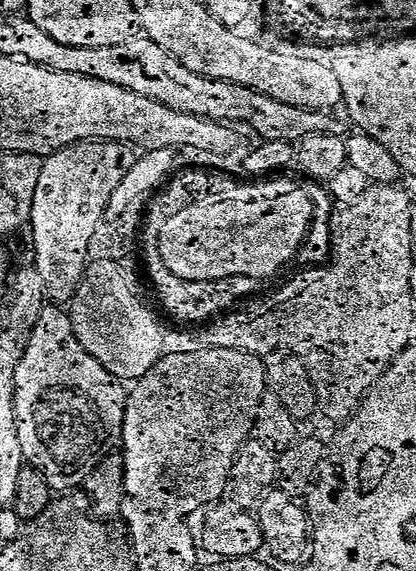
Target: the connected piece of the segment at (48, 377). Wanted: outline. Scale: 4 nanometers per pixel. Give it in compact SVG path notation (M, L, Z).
M48 305L45 306L42 317L38 321L38 325L34 325L34 333L30 333L30 341L26 345L26 353L22 357L22 361L18 361L18 373L16 374L16 428L18 429L18 441L22 441L22 453L24 454L25 464L31 470L42 473L42 477L49 485L52 486L53 492L56 493L72 493L75 489L83 488L84 482L90 477L90 473L94 473L94 469L98 469L98 465L103 459L108 458L113 450L112 443L119 444L124 433L124 411L128 408L129 392L124 391L125 384L119 379L115 379L106 368L90 354L82 345L82 341L78 341L78 337L74 333L74 325L72 324L72 316L63 306Z

